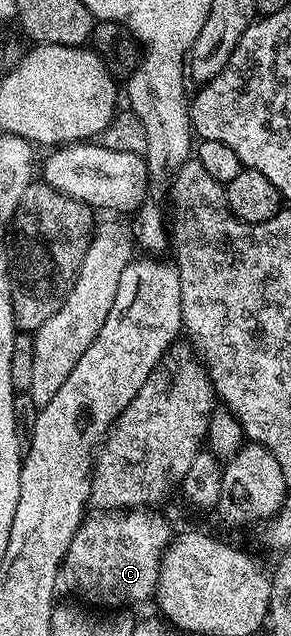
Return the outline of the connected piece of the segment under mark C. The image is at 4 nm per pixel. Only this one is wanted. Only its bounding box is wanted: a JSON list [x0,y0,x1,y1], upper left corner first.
[59,509,171,609]

